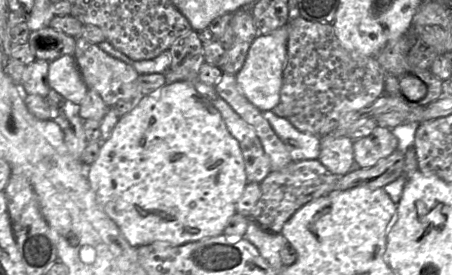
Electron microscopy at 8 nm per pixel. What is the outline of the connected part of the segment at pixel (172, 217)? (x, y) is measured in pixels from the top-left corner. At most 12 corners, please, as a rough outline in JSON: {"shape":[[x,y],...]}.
{"shape":[[193,86],[140,96],[87,179],[127,242],[223,234],[248,183]]}

